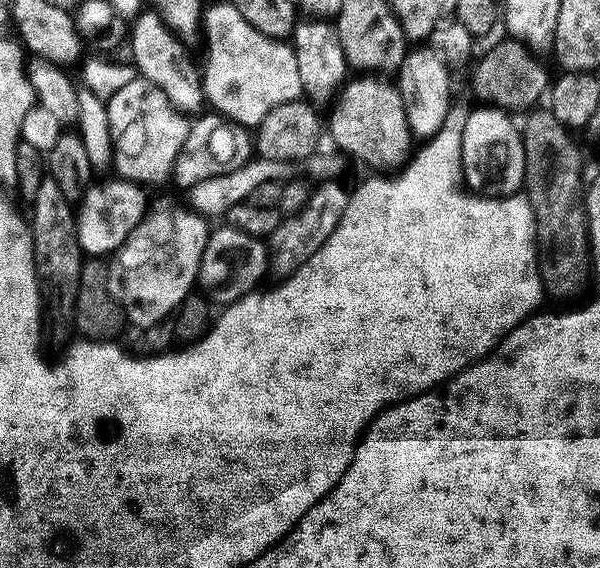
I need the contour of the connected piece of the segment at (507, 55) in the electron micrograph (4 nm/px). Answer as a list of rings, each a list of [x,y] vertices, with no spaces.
[[[518,40],[499,41],[479,62],[471,73],[471,89],[480,97],[482,104],[504,111],[530,110],[535,100],[548,88],[547,73],[534,61],[528,48]]]

